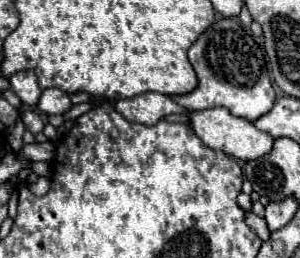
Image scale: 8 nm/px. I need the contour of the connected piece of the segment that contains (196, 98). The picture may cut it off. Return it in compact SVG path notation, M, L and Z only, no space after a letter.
M224 17L214 21L188 49L188 59L198 75L194 91L184 95L172 95L172 101L190 111L226 107L232 115L254 121L268 113L276 101L274 87L264 63L264 55L256 41L244 31L238 19Z

